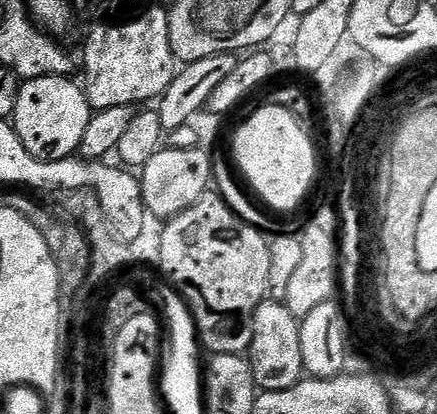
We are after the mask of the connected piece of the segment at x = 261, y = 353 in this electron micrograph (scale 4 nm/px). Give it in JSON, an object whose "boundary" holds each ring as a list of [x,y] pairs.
{"boundary":[[[266,300],[259,304],[253,317],[253,335],[247,357],[253,365],[253,375],[262,391],[284,392],[287,388],[302,381],[305,365],[299,344],[300,335],[300,321],[295,316],[291,316],[284,302]]]}

